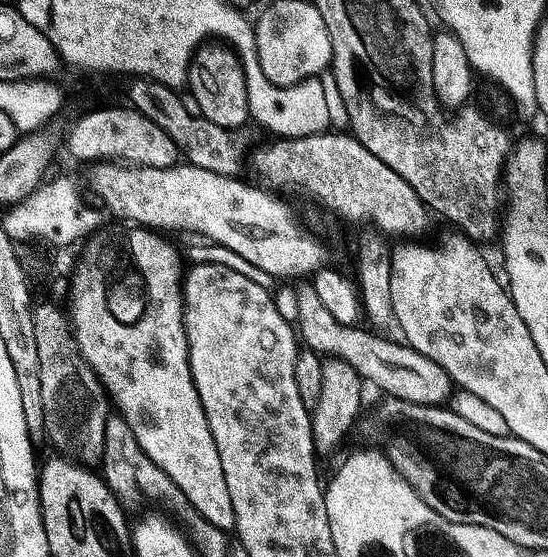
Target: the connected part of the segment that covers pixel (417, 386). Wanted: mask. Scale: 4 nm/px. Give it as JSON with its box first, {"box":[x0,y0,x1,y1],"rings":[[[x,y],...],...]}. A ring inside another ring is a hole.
{"box":[298,284,455,407],"rings":[[[306,284],[298,290],[298,322],[300,338],[311,351],[330,360],[347,362],[370,385],[383,390],[390,398],[399,398],[401,402],[411,402],[417,406],[445,407],[450,393],[455,393],[453,379],[432,360],[420,356],[412,347],[401,341],[389,342],[379,333],[369,329],[362,330],[358,326],[345,326],[324,308],[320,296],[316,296],[316,288]],[[302,325],[302,330],[301,326]],[[307,342],[307,344],[306,344]]]}

